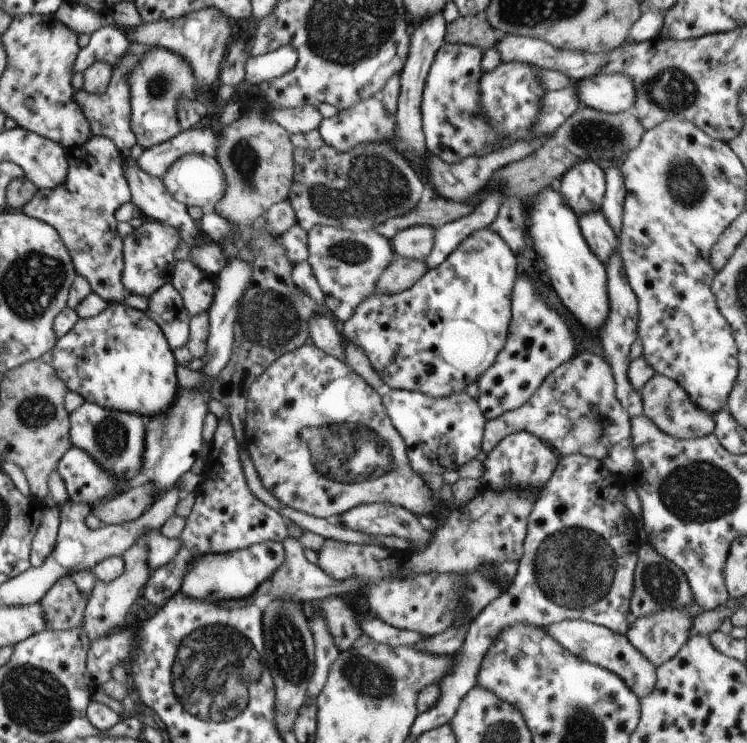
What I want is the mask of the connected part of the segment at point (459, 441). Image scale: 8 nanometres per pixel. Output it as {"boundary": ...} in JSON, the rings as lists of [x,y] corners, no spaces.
{"boundary":[[[390,389],[382,400],[394,428],[404,438],[408,460],[419,475],[458,471],[481,451],[487,420],[478,401],[467,393],[459,392],[448,398],[432,398],[421,392]]]}

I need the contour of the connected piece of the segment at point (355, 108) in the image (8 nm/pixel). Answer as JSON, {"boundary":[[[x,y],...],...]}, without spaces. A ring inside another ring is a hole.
{"boundary":[[[379,95],[368,100],[361,100],[358,104],[353,104],[352,108],[339,110],[338,114],[331,118],[322,119],[320,126],[317,128],[324,140],[325,144],[332,146],[338,152],[348,152],[358,144],[366,144],[366,142],[386,142],[392,143],[394,138],[395,118],[392,118]]]}

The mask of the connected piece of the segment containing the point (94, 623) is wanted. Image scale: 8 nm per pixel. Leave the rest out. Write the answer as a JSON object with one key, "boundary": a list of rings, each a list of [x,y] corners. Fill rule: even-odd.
{"boundary":[[[140,537],[128,548],[122,558],[125,564],[124,574],[122,574],[120,578],[108,582],[108,584],[104,584],[104,582],[100,582],[96,579],[94,590],[92,590],[92,594],[90,594],[90,600],[88,600],[85,606],[83,628],[86,630],[90,641],[104,638],[104,636],[112,634],[112,630],[116,630],[118,626],[122,627],[127,624],[126,616],[128,616],[130,606],[132,606],[135,601],[141,600],[141,591],[146,582],[148,582],[151,568],[148,566],[148,546],[145,544],[144,537]]]}

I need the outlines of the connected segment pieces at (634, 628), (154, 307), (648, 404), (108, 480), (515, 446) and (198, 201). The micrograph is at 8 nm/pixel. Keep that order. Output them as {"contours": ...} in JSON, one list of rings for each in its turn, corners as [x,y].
{"contours":[[[[695,602],[691,608],[682,608],[680,606],[656,612],[656,614],[648,614],[644,618],[633,619],[632,626],[628,629],[627,638],[642,656],[646,656],[657,667],[676,656],[680,648],[686,644],[690,637],[692,618],[699,610],[699,605]]],[[[168,283],[147,299],[147,315],[162,329],[170,348],[173,351],[181,349],[188,342],[192,316],[186,310],[180,293]]],[[[654,375],[641,388],[643,414],[648,416],[658,428],[674,438],[696,438],[712,434],[715,422],[707,412],[700,410],[688,398],[686,391],[668,376]]],[[[75,446],[70,448],[66,455],[62,456],[58,466],[58,474],[64,481],[69,500],[78,502],[78,504],[92,505],[94,502],[118,492],[116,484],[120,480],[114,474],[106,472],[104,468],[100,468],[100,464],[96,464],[96,460],[92,460],[92,456],[88,452],[84,452],[84,449],[76,448]]],[[[520,431],[505,436],[488,454],[483,462],[484,472],[482,486],[490,488],[492,492],[510,492],[508,488],[520,488],[538,495],[558,466],[560,457],[543,440],[532,433]]],[[[189,154],[178,158],[170,166],[170,170],[164,174],[162,182],[164,182],[164,186],[172,194],[174,200],[186,204],[187,207],[196,206],[196,208],[202,208],[210,212],[224,196],[226,186],[225,172],[217,159],[208,155],[197,154]]]]}

